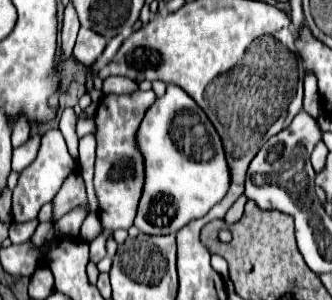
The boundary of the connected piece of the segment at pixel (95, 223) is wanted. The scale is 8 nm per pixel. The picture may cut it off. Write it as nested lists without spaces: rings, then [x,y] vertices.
[[[88,193],[88,203],[90,203],[90,215],[84,221],[82,231],[84,231],[84,235],[96,239],[98,235],[102,235],[102,223],[100,223],[100,217],[98,217],[98,199],[96,199],[96,193]]]

